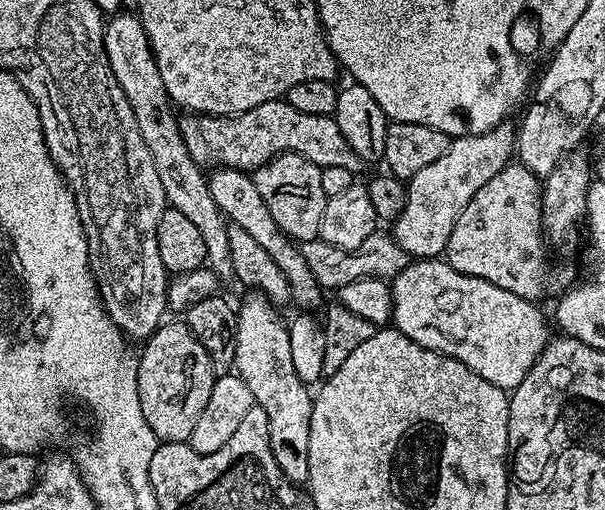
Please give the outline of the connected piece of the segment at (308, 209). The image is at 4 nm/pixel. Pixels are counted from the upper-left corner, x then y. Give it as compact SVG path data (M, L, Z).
M281 153L267 165L253 170L256 191L268 203L268 211L272 211L272 219L295 242L312 241L318 237L320 219L326 206L326 192L320 184L322 170L316 163L304 159L299 153Z

